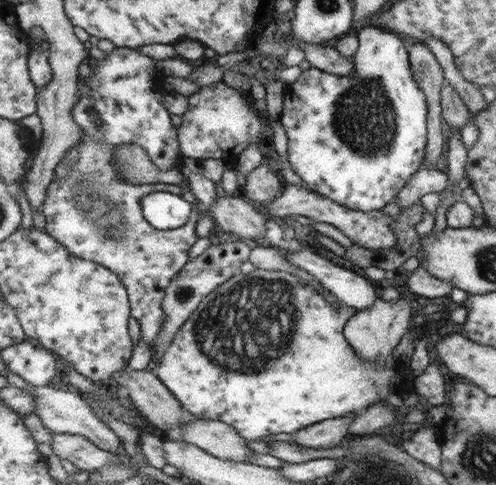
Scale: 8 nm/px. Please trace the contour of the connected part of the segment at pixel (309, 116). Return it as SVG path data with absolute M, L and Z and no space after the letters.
M363 28L356 32L357 48L350 56L354 63L352 74L344 77L342 74L329 74L327 71L311 66L298 77L298 79L288 86L284 93L284 106L282 107L279 120L286 131L288 137L288 162L292 170L315 192L332 198L335 202L348 206L351 210L360 210L363 212L379 211L385 204L394 200L399 189L405 186L411 176L415 174L423 162L426 147L426 110L425 97L419 90L417 83L413 79L410 71L410 61L407 50L403 42L395 36L395 32L387 32L387 28Z

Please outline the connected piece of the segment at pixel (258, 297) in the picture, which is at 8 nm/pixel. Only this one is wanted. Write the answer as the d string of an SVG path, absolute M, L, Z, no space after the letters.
M255 268L250 273L232 276L203 299L173 342L165 348L159 357L158 377L182 402L189 415L226 422L247 441L268 440L276 434L293 436L307 426L347 417L369 404L385 403L389 380L399 387L403 378L400 390L404 390L404 380L407 375L412 375L411 370L391 356L379 363L379 368L361 364L346 336L346 326L356 313L355 309L341 301L337 305L327 302L321 294L321 291L317 292L317 286L305 284L292 271Z

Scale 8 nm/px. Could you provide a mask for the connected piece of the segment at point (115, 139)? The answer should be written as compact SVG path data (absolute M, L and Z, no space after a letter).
M116 47L108 53L107 58L99 60L98 65L90 74L90 87L83 91L76 102L73 115L75 122L84 132L83 142L71 147L64 159L58 164L56 178L49 186L49 193L44 206L46 219L45 230L54 236L63 246L67 247L79 258L97 262L114 271L122 279L130 296L132 317L140 325L140 340L145 340L151 346L159 340L163 332L163 322L167 314L163 311L163 302L174 278L179 276L182 268L190 261L190 250L198 241L198 211L200 204L194 202L193 210L187 224L173 230L159 230L144 217L142 200L145 196L157 192L163 186L131 184L125 182L114 183L113 148L123 144L136 144L144 148L157 168L168 171L177 168L183 158L178 135L178 127L171 120L171 111L166 105L166 95L177 93L165 86L165 78L154 77L157 70L155 59L146 56L137 49Z

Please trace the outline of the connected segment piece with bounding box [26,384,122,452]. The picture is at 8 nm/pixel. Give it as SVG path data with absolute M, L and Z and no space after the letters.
M28 384L26 388L32 395L36 396L34 398L36 400L36 413L53 433L86 436L99 448L113 452L122 446L119 436L104 421L101 421L99 414L87 402L84 394L80 394L74 389L61 387L59 389L58 385L33 386Z

